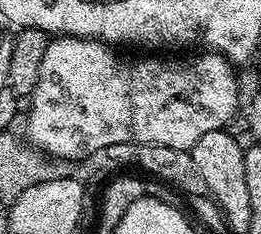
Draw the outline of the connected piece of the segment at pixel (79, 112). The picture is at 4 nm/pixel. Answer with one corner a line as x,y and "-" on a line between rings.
62,35
53,38
51,42
49,42
48,48
46,49
46,57
42,57
40,80
38,81
38,85
32,91
30,96
30,102
32,102
32,104
30,104
29,107
27,104
26,107
26,115
28,111
28,135
26,134
26,139
29,144
47,156
54,158
66,158
75,161
84,159
88,154
94,153
96,149
106,149
107,146
118,145
120,142
153,143
154,145
170,146
171,149
191,152
192,146
194,146
202,136
204,136
206,133
214,133
215,131
225,130
225,128
227,128
229,124
237,118
238,112
241,110
242,98
240,99
240,83
238,80
236,80
237,68
233,66
233,64
229,63
228,60
224,58
224,56
218,55
214,51
204,49
199,52
201,55
188,55
185,57
185,59
123,59
122,56
115,55
115,53
112,51
115,50
113,50
109,44
100,42
99,39
75,39
73,35

